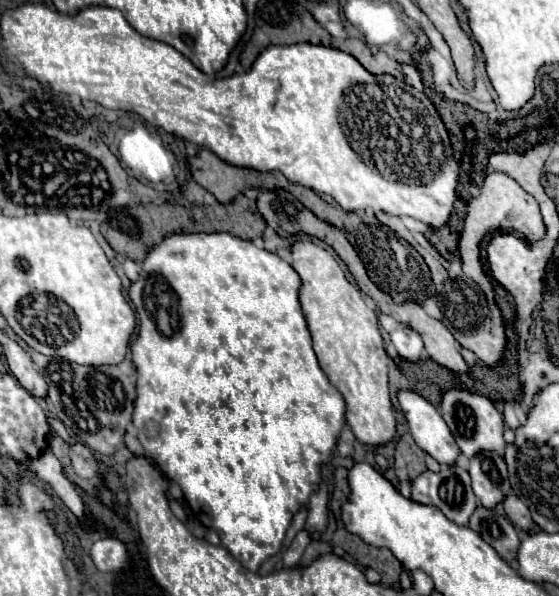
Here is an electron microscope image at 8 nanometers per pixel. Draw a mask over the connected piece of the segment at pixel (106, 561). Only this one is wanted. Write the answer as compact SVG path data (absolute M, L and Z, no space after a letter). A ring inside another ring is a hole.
M102 538L102 540L94 542L90 556L92 556L96 568L102 570L102 572L122 570L128 562L126 546L116 538Z

